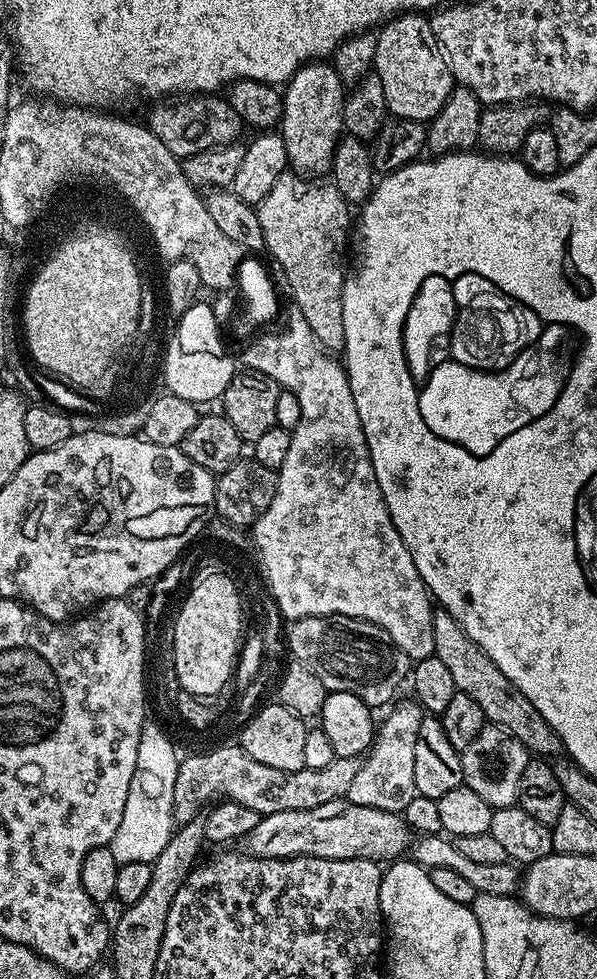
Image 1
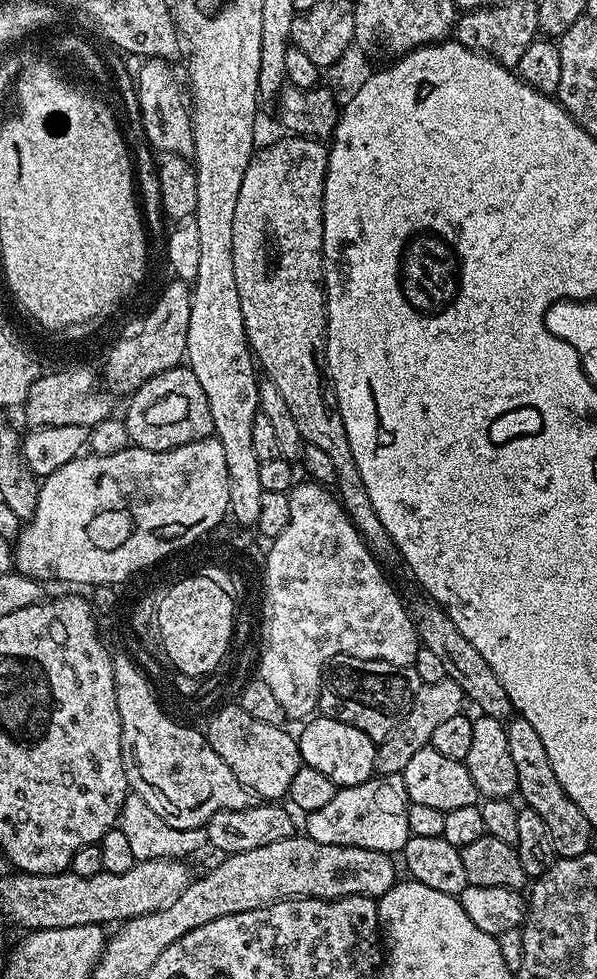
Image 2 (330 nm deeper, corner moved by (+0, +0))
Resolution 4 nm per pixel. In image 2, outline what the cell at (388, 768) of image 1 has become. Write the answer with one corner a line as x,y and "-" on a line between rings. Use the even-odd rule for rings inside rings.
373,774
369,780
358,786
337,788
334,798
326,806
307,813
302,820
303,831
314,842
326,842
330,846
358,846
366,850
378,850
389,854
403,853
410,835
408,830
408,805
410,801
406,794
403,775
381,776

